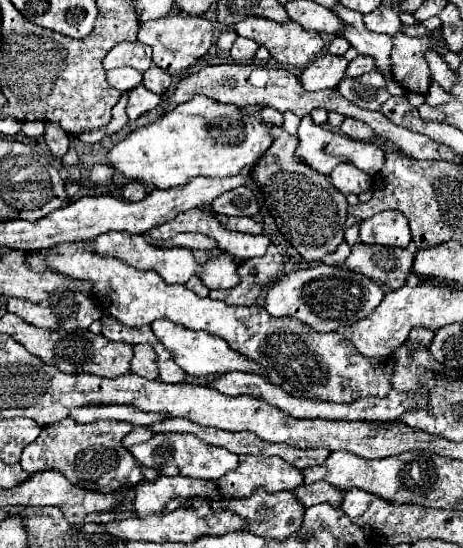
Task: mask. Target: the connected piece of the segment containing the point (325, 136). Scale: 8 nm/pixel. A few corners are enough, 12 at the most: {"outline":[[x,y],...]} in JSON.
{"outline":[[309,115],[299,125],[295,157],[329,175],[339,163],[375,175],[379,143],[347,139]]}

